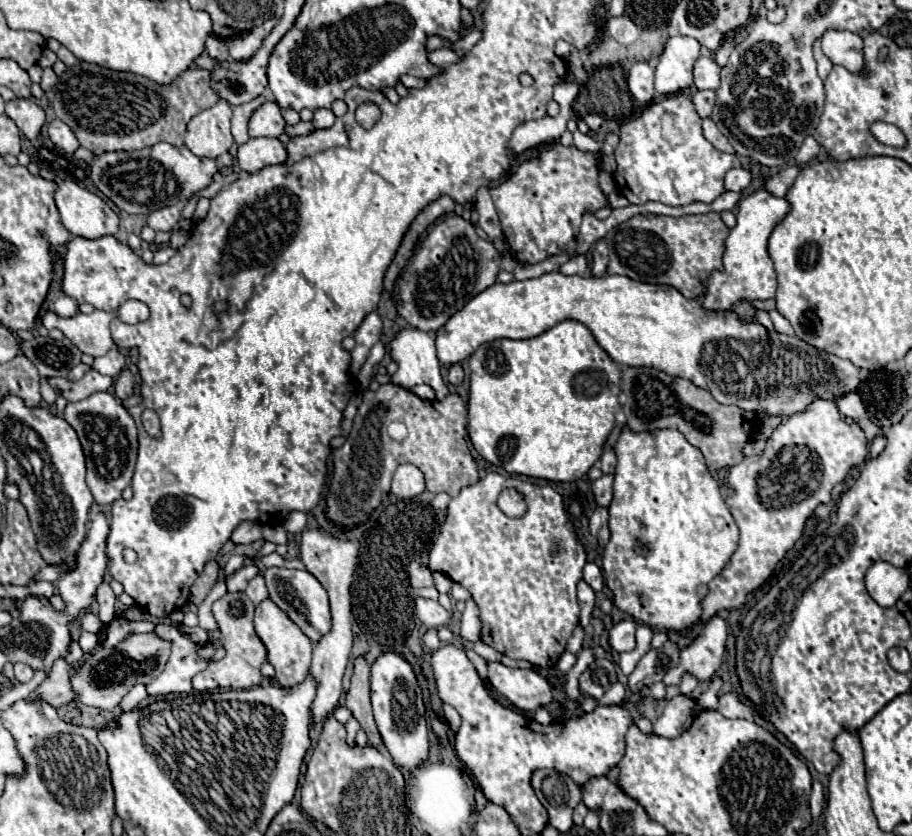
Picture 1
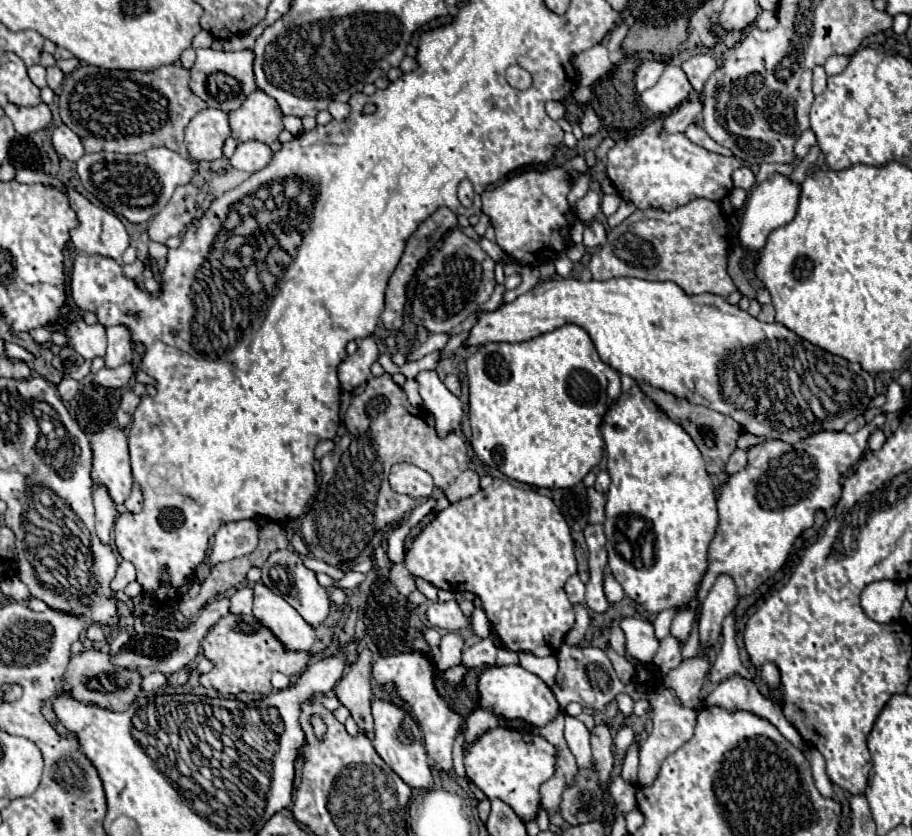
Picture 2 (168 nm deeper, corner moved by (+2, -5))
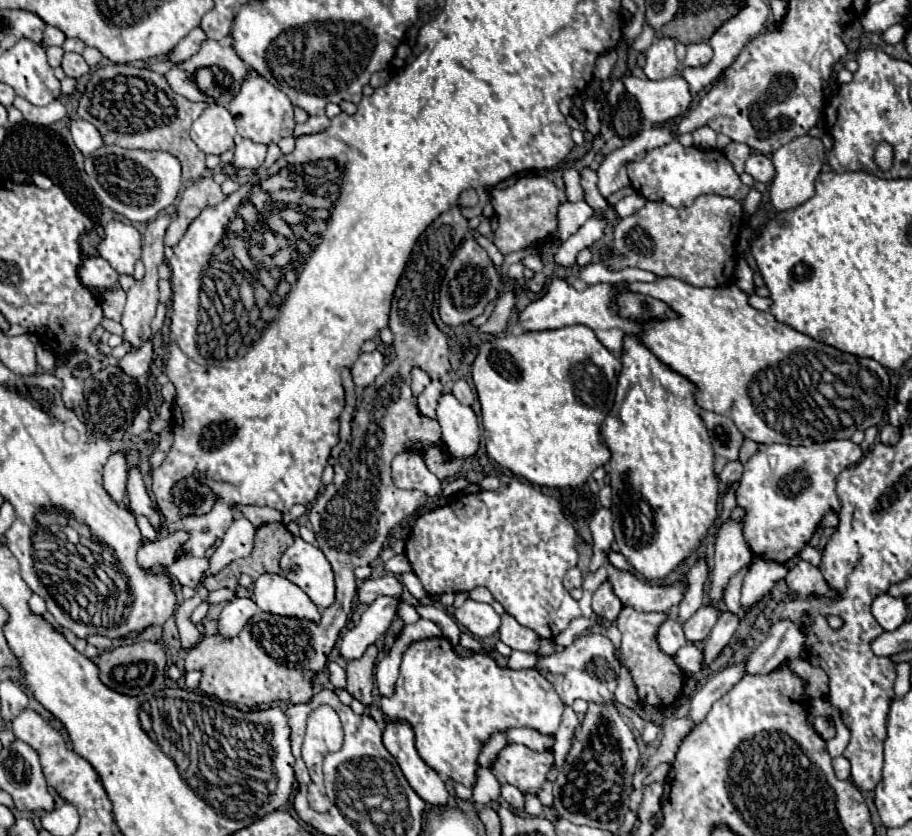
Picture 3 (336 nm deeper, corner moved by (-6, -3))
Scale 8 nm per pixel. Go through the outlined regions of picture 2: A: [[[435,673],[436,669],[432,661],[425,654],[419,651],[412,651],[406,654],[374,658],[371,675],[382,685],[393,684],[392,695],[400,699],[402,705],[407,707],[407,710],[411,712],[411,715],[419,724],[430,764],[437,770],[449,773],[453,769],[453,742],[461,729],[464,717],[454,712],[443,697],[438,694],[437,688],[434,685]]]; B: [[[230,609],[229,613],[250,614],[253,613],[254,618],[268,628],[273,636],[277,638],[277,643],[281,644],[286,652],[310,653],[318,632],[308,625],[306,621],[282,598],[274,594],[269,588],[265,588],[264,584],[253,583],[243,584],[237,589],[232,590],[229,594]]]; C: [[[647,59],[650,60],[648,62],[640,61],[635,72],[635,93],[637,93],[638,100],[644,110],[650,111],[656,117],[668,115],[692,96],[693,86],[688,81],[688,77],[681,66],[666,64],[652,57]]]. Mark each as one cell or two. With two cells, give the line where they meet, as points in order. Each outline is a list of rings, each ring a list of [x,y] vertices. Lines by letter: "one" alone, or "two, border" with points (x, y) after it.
A: one
B: two, border (252, 584), (253, 598), (253, 612)
C: two, border (666, 64), (655, 82), (638, 96)

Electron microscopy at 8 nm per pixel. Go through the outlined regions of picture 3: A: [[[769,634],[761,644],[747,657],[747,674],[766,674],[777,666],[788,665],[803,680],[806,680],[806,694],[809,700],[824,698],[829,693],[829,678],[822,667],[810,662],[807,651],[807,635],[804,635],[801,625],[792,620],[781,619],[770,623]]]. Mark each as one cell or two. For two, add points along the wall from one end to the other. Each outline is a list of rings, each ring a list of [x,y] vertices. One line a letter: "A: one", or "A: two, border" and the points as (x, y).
A: two, border (807, 658), (788, 658), (782, 662), (783, 664)

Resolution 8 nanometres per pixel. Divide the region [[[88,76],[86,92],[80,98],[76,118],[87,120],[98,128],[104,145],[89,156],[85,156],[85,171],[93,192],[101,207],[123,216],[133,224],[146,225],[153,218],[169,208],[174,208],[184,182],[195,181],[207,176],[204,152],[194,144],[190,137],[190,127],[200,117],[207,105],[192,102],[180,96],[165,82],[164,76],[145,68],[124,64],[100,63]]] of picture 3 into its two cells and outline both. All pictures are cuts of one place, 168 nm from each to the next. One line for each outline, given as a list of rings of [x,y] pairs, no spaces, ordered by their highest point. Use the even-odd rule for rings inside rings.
[[[104,61],[92,70],[75,116],[94,124],[104,145],[146,152],[168,152],[180,161],[184,182],[207,176],[206,155],[194,144],[189,132],[191,124],[206,109],[206,103],[192,102],[176,94],[165,82],[164,76],[146,67]]]
[[[102,145],[85,156],[85,171],[101,207],[123,216],[133,224],[146,225],[169,208],[174,208],[184,188],[182,168],[172,154],[162,151],[146,152],[113,145]]]

